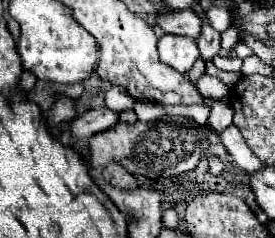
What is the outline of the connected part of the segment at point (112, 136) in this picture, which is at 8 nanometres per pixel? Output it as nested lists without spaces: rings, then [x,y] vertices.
[[[165,116],[165,120],[137,120],[135,124],[117,122],[109,130],[89,138],[89,144],[93,168],[103,168],[107,162],[117,160],[135,176],[147,176],[153,180],[159,176],[169,178],[187,170],[195,170],[209,150],[209,136],[207,126],[199,126],[177,116]]]

